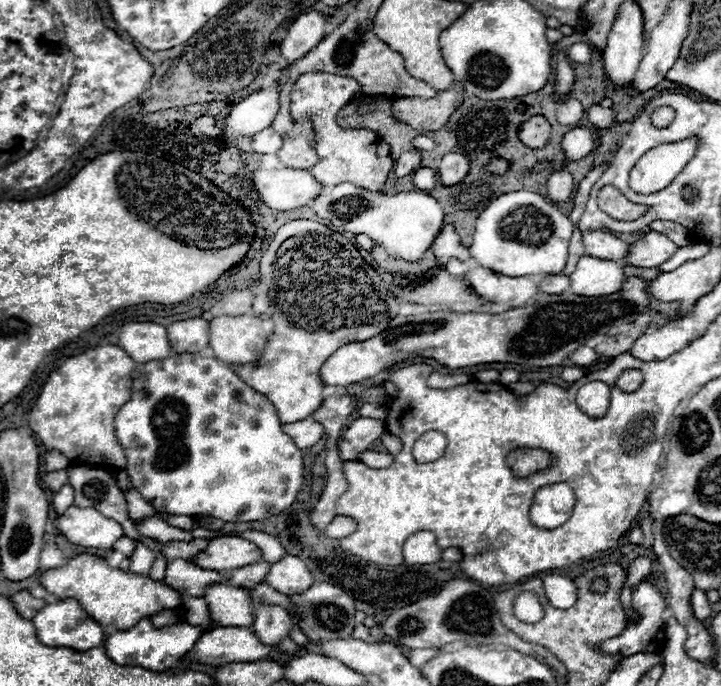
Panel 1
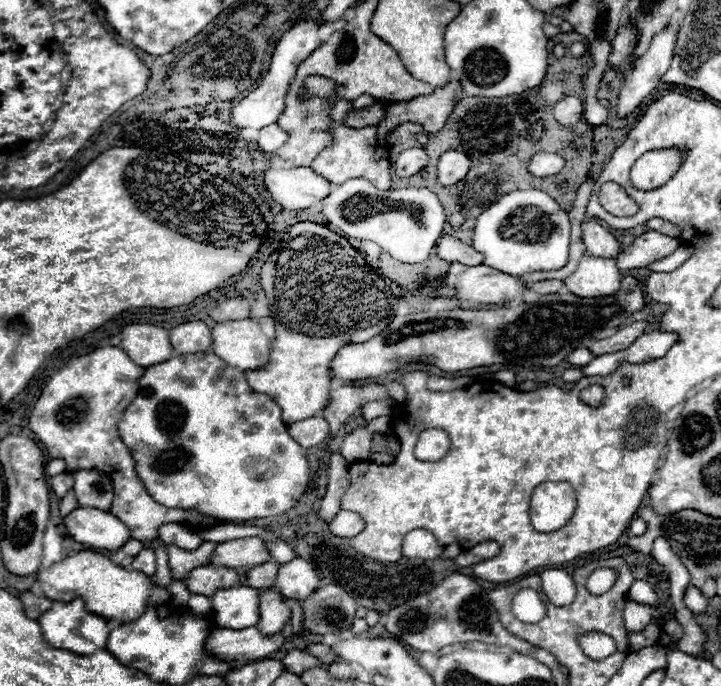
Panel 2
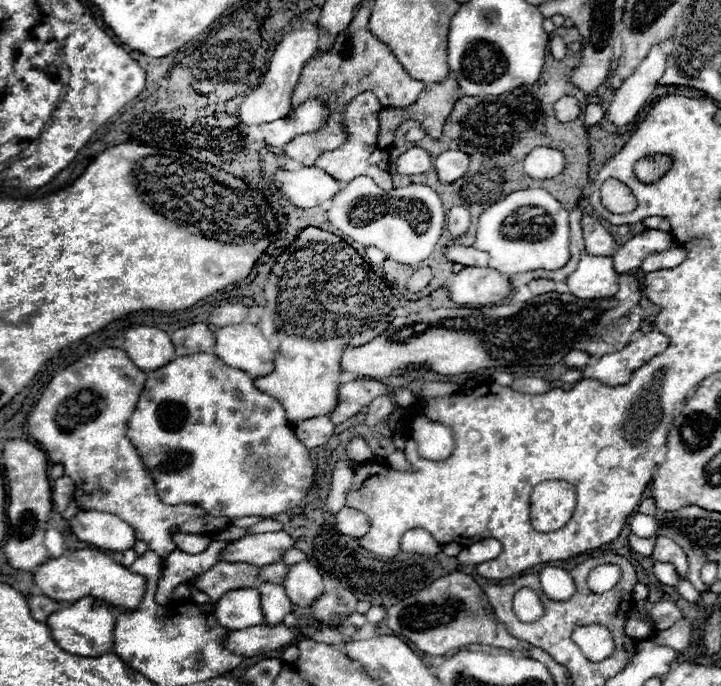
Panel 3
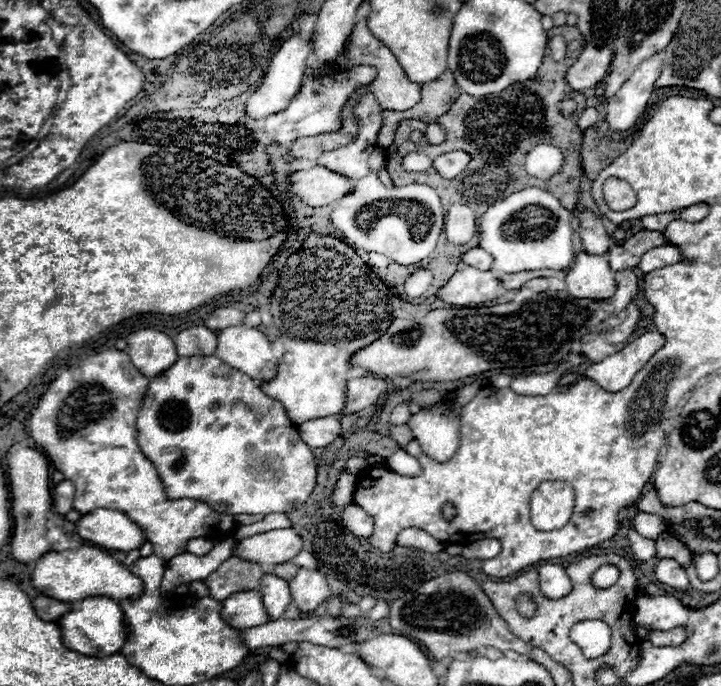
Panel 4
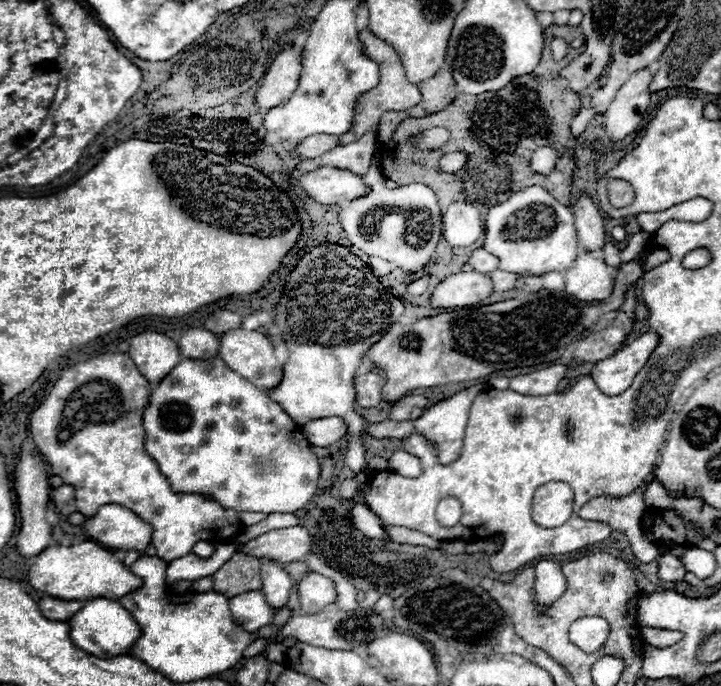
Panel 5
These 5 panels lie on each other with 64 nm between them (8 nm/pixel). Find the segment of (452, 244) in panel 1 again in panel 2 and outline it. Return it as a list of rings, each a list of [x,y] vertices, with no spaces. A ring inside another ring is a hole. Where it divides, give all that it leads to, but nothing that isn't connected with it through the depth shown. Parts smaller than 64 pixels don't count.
[[[444,236],[436,244],[436,254],[446,262],[460,262],[466,266],[480,266],[484,264],[484,254],[476,252],[472,246],[460,242],[454,236]]]

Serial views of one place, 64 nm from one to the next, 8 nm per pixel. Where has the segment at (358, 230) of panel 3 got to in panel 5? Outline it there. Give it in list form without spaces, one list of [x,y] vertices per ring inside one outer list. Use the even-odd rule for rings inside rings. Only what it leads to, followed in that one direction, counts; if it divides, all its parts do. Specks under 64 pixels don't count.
[[[377,155],[373,156],[369,170],[366,182],[372,186],[372,192],[360,200],[344,204],[340,212],[340,224],[348,240],[368,256],[384,258],[396,268],[416,274],[430,262],[442,234],[442,216],[436,194],[424,184],[408,184],[396,190],[386,188]]]

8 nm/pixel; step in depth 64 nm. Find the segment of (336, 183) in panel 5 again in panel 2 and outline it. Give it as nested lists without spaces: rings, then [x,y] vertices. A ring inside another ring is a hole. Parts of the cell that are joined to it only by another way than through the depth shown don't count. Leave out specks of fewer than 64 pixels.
[[[292,168],[264,172],[264,184],[272,198],[290,210],[304,210],[322,202],[330,192],[332,184],[316,174],[312,168]]]

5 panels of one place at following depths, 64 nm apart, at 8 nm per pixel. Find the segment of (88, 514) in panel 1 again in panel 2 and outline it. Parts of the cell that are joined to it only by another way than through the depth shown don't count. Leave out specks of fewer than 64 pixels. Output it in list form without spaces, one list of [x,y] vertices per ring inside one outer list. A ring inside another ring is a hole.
[[[76,508],[64,518],[64,524],[76,542],[94,548],[120,550],[130,540],[128,526],[98,508]]]

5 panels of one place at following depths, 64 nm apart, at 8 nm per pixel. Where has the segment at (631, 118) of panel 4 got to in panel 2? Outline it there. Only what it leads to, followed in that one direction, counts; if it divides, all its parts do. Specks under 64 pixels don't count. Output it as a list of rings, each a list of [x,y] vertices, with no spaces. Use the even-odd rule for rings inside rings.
[[[668,28],[660,36],[654,36],[648,52],[638,60],[632,74],[628,74],[624,80],[624,88],[614,106],[618,118],[626,118],[628,114],[632,114],[640,106],[640,102],[644,102],[644,98],[660,84],[660,78],[668,70],[674,56],[674,40],[674,28]]]

